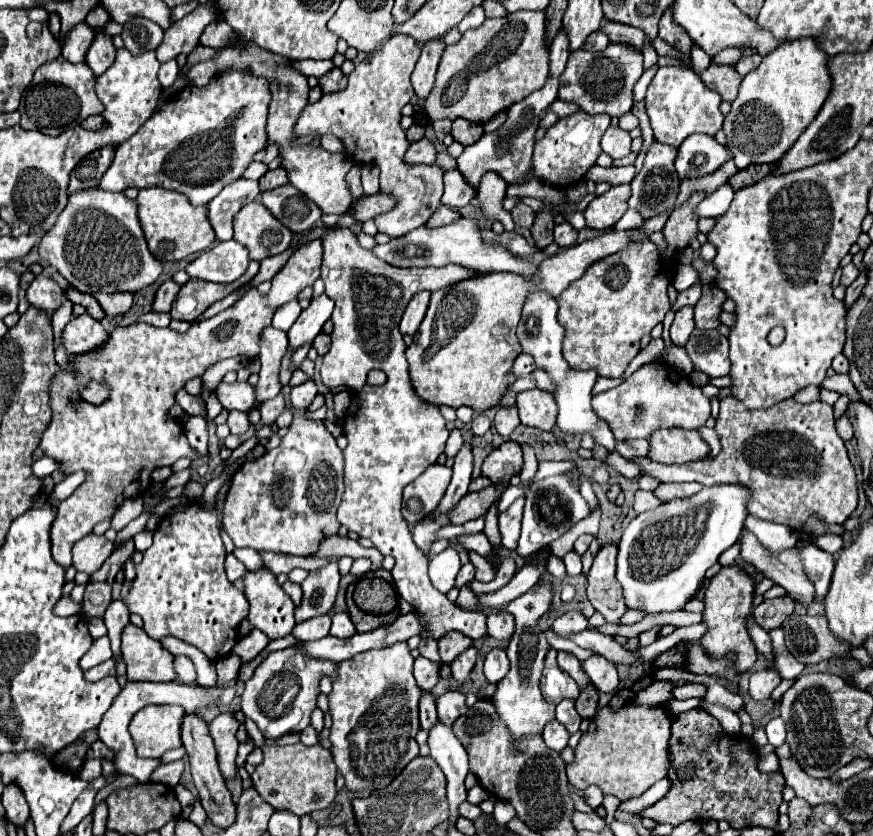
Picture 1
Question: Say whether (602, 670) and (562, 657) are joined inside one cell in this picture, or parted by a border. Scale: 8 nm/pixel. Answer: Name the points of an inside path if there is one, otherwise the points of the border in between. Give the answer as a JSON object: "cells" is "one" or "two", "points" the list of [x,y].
{"cells":"two","points":[[581,664],[582,669],[586,672],[586,675],[590,678],[590,681],[592,683]]}

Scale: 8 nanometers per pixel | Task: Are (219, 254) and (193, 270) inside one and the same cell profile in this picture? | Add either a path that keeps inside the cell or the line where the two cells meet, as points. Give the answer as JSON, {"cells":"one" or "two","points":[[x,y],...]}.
{"cells":"one","points":[[205,256]]}

